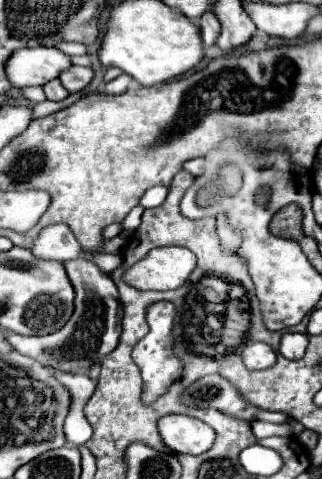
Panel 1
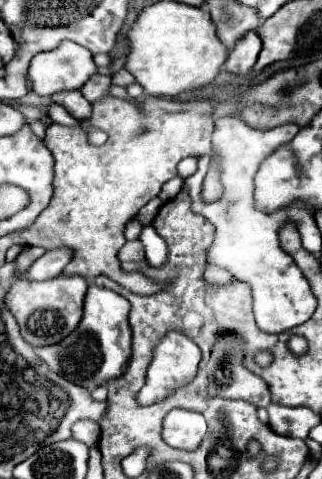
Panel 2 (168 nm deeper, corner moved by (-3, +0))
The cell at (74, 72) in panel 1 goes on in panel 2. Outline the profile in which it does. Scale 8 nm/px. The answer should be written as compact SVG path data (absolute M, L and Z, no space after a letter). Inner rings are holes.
M95 74L91 76L91 80L81 88L81 94L89 100L89 102L99 102L101 98L105 98L109 94L109 86L111 86L111 78L103 76L103 74Z

